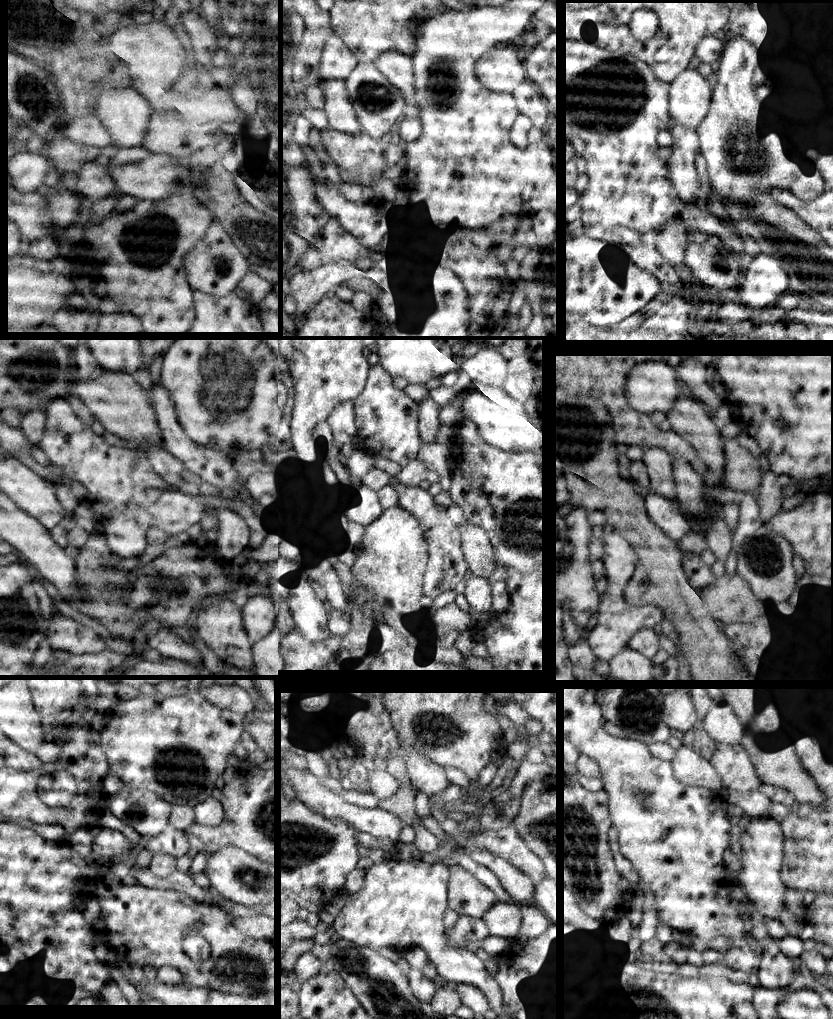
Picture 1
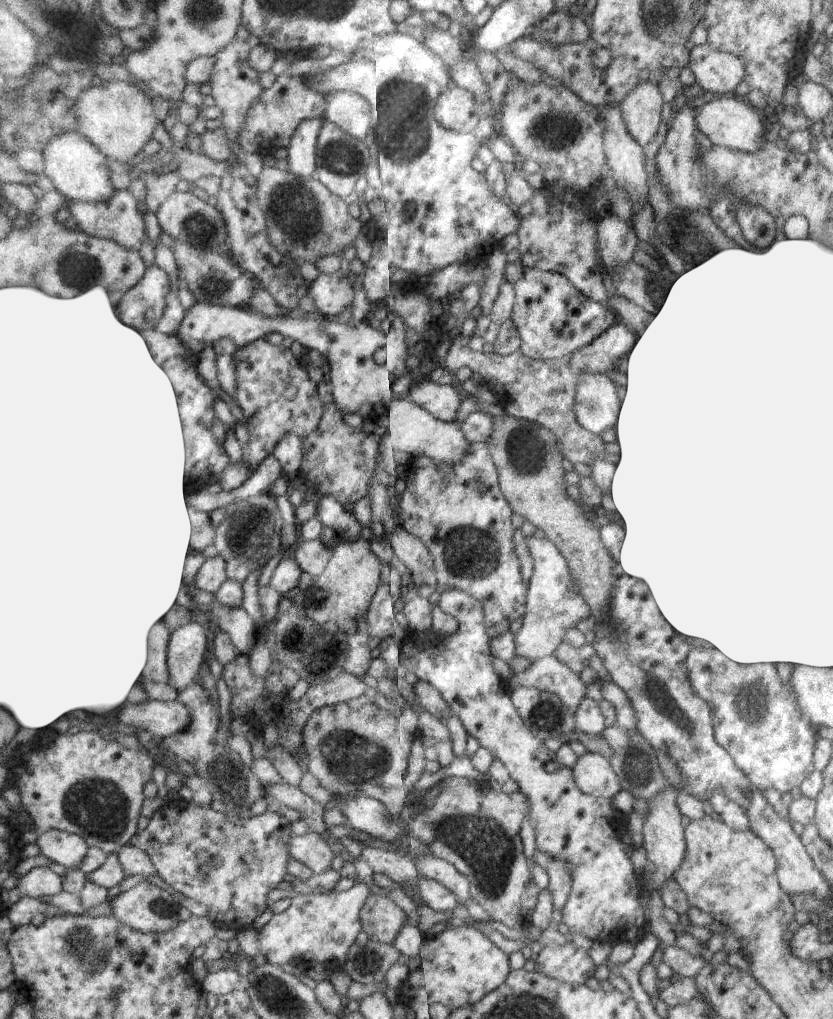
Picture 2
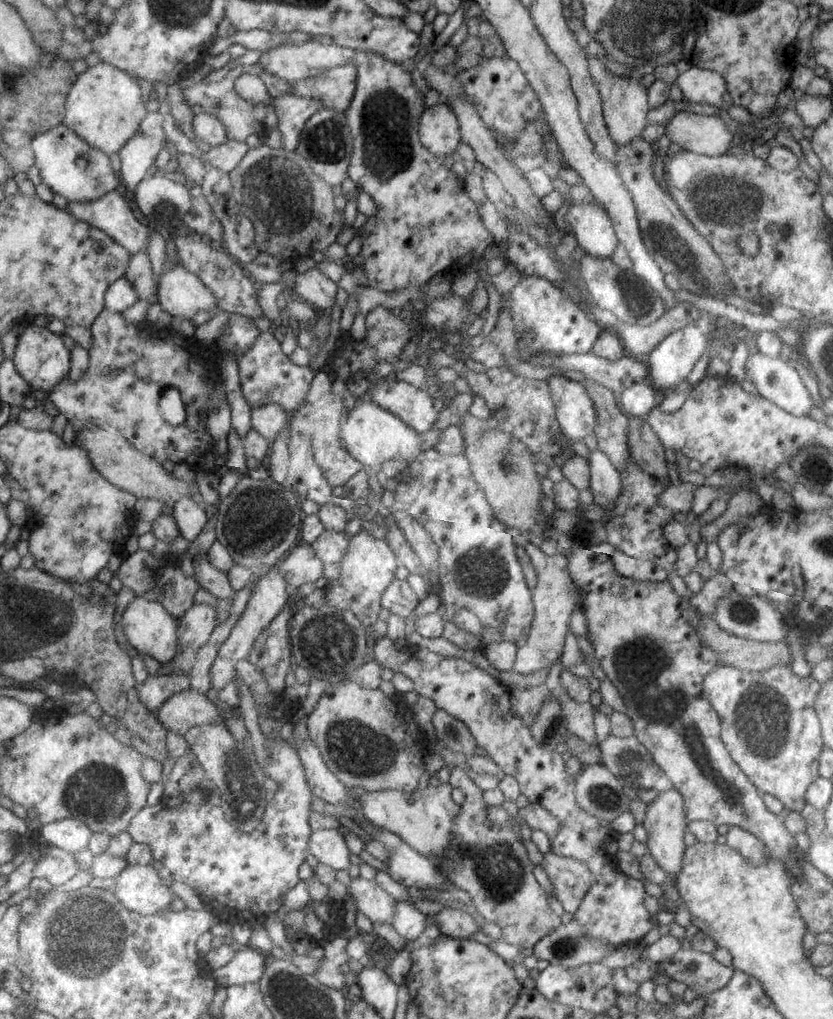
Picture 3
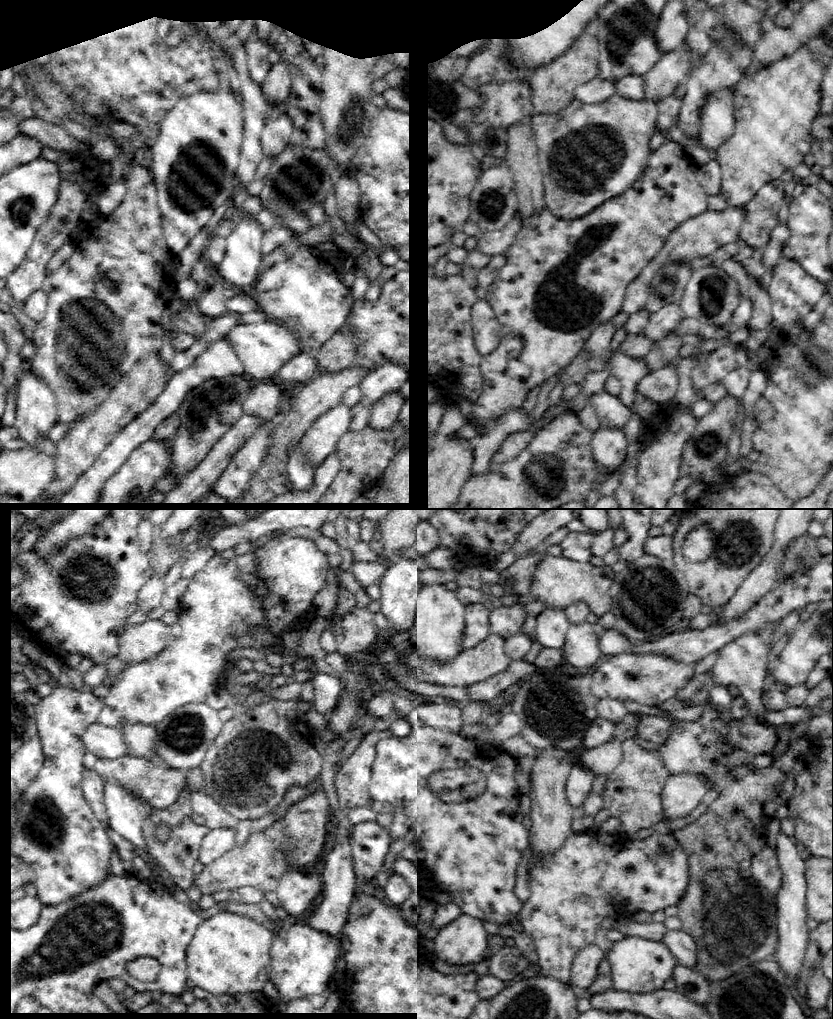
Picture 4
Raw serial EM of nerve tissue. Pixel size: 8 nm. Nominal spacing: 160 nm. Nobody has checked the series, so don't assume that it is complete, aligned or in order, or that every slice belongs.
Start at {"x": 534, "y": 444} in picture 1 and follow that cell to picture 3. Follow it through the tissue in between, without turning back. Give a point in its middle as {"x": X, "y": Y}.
{"x": 370, "y": 434}

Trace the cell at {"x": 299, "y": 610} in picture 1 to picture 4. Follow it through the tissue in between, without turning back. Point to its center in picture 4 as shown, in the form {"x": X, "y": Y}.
{"x": 602, "y": 760}

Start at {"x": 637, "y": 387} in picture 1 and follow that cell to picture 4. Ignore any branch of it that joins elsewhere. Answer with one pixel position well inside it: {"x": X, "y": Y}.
{"x": 319, "y": 443}

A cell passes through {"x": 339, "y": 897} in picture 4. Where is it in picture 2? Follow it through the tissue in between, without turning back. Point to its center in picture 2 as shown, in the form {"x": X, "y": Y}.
{"x": 119, "y": 220}

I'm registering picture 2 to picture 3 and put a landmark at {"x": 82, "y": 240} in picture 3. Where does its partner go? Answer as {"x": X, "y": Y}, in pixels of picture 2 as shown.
{"x": 95, "y": 257}

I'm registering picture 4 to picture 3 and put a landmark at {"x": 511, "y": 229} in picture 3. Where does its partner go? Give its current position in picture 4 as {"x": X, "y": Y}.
{"x": 202, "y": 534}

